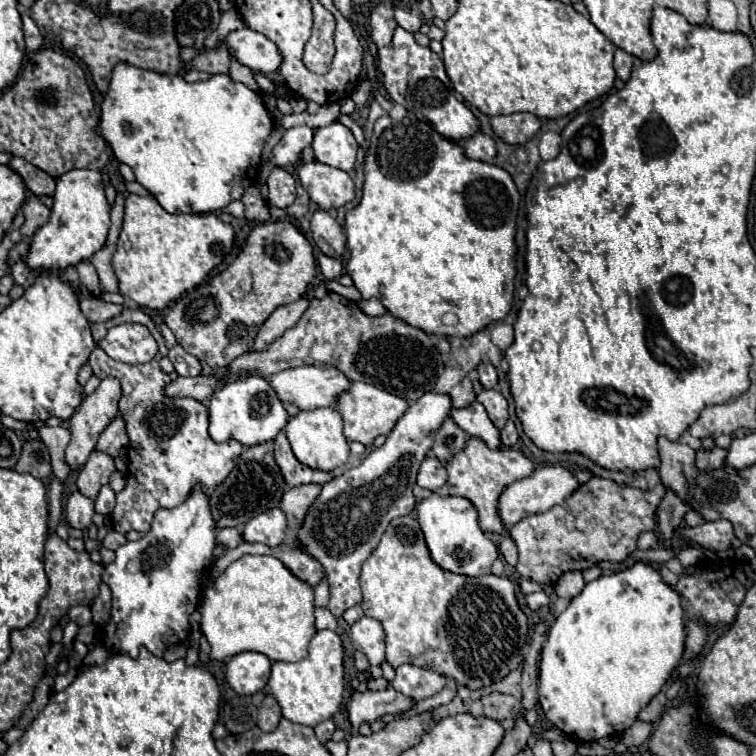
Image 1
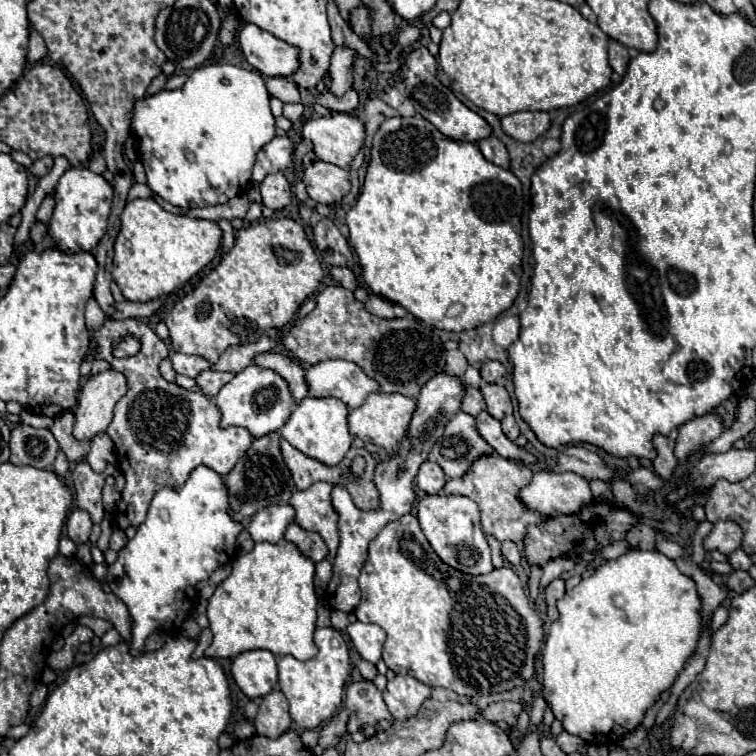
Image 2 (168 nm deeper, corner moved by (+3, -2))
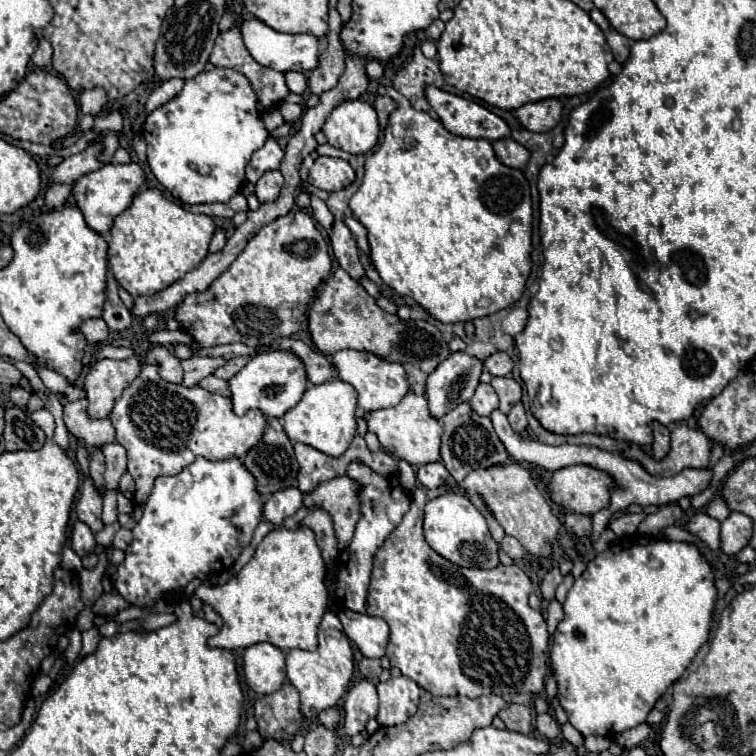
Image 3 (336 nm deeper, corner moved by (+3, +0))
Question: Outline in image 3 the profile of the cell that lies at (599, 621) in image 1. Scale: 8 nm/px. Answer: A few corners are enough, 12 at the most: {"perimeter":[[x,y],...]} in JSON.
{"perimeter":[[690,543],[598,553],[550,667],[584,737],[644,723],[708,641]]}

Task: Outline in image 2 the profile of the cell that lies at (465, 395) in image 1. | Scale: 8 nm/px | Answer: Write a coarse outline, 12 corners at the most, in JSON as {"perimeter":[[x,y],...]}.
{"perimeter":[[466,387],[462,411],[478,415],[486,409],[480,389]]}

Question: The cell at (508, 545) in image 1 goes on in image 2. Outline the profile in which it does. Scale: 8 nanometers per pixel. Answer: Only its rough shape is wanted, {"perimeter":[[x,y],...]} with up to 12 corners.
{"perimeter":[[502,543],[502,555],[510,565],[518,567],[522,561],[518,545]]}

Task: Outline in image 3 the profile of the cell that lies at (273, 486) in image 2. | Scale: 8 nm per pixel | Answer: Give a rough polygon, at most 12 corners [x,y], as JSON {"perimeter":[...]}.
{"perimeter":[[278,419],[242,459],[262,497],[298,487],[292,441]]}

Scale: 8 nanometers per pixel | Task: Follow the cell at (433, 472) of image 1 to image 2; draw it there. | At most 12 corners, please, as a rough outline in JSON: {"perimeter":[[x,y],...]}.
{"perimeter":[[424,461],[416,487],[436,495],[446,483],[438,463]]}

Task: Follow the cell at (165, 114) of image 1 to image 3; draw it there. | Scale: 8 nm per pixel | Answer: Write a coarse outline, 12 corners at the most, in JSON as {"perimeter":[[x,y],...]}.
{"perimeter":[[214,67],[146,117],[174,199],[226,203],[270,137],[242,73]]}

